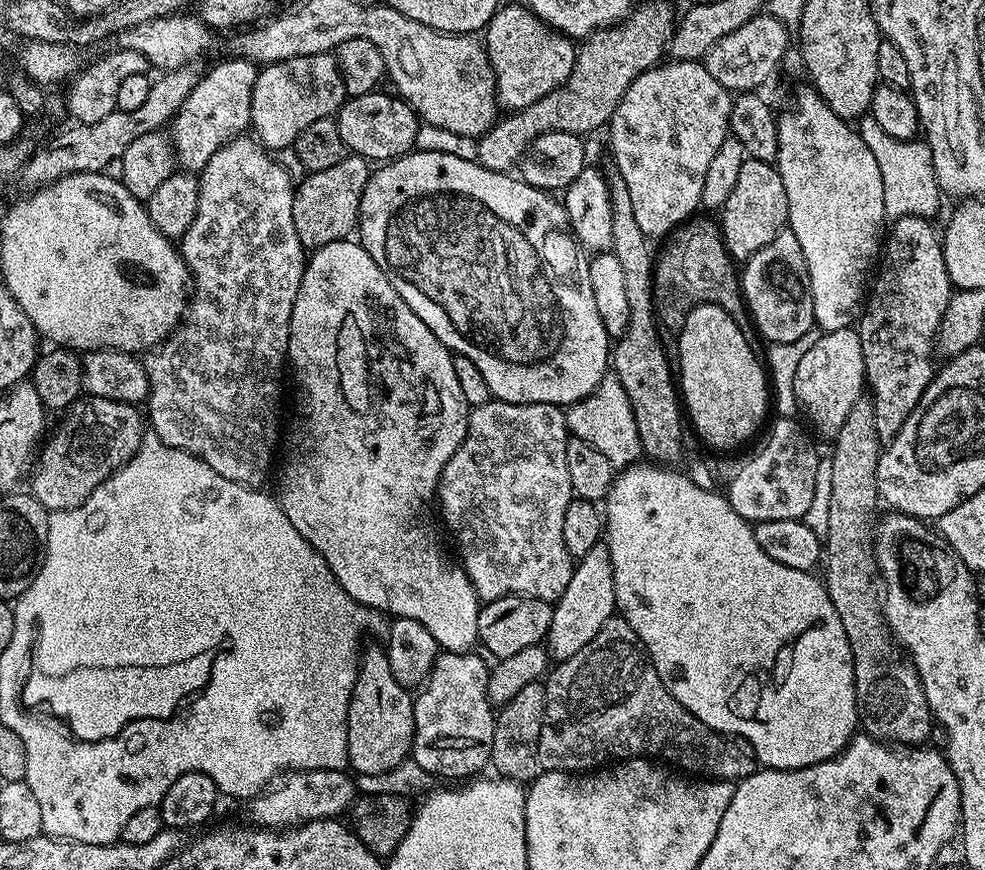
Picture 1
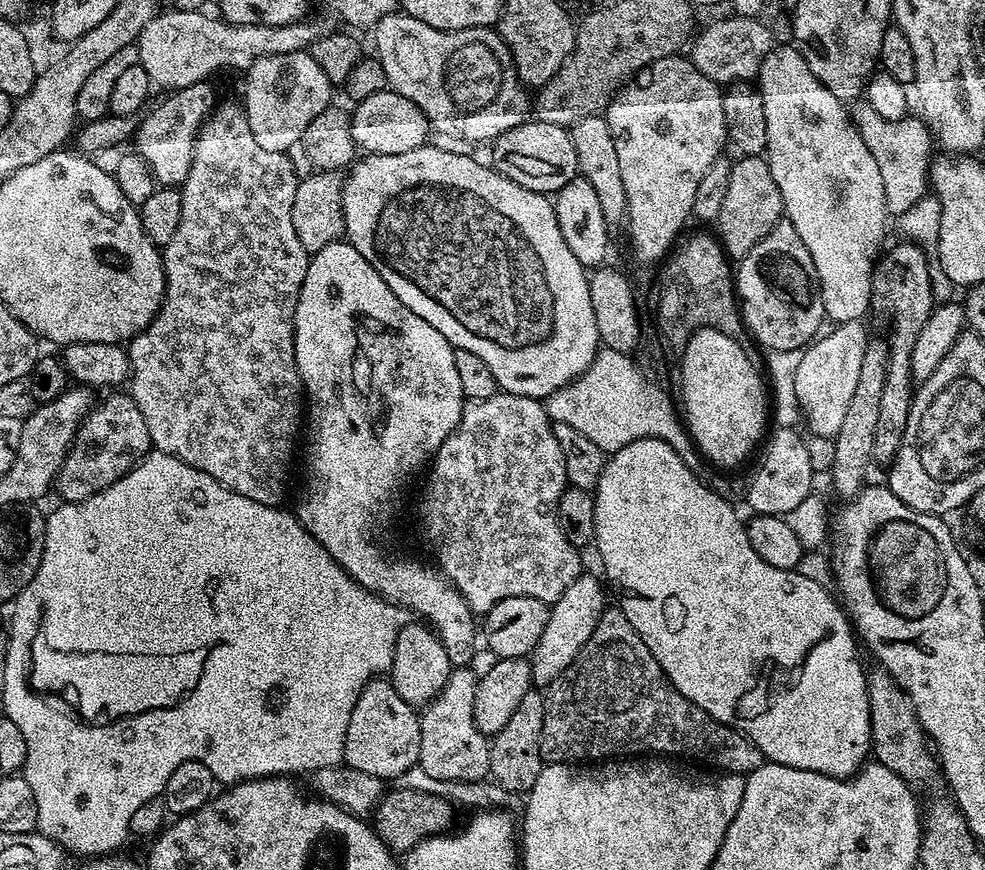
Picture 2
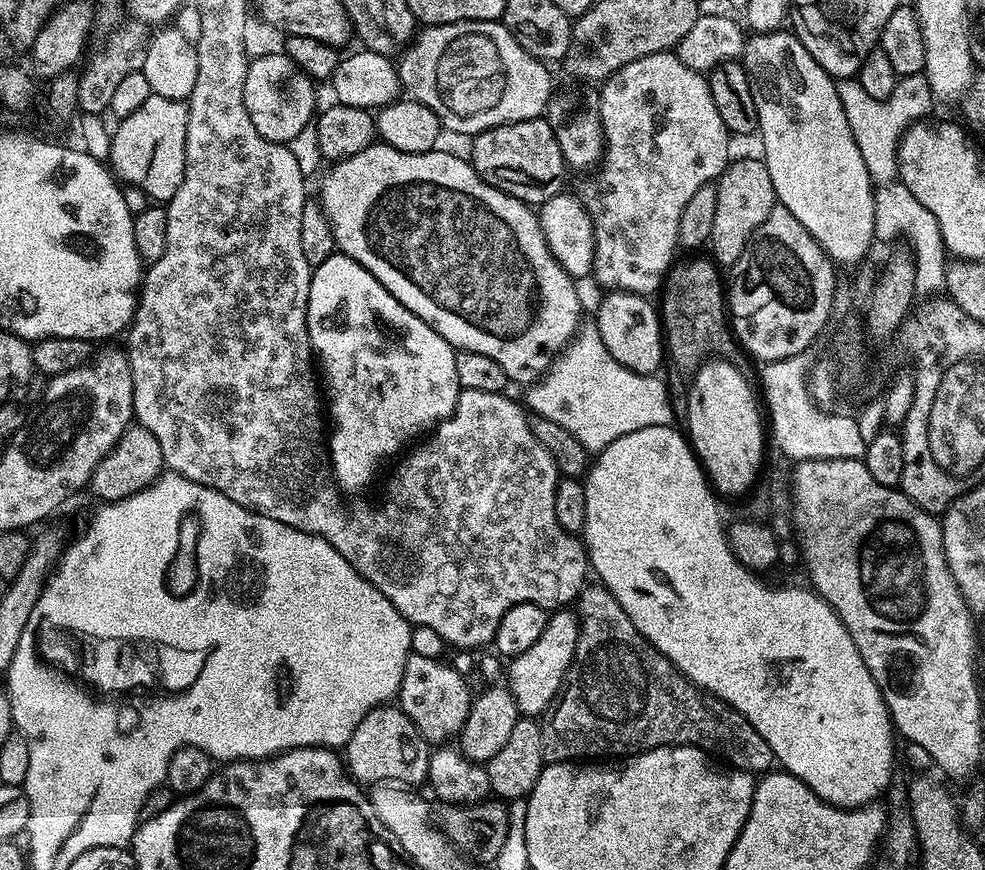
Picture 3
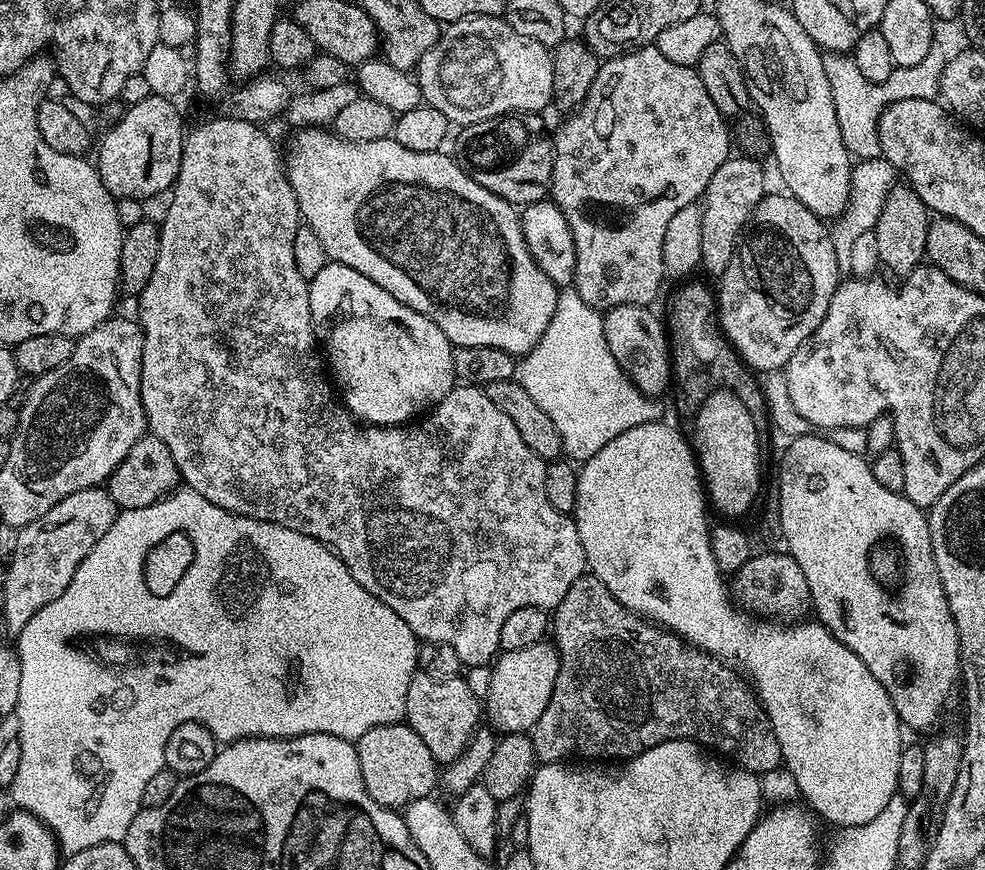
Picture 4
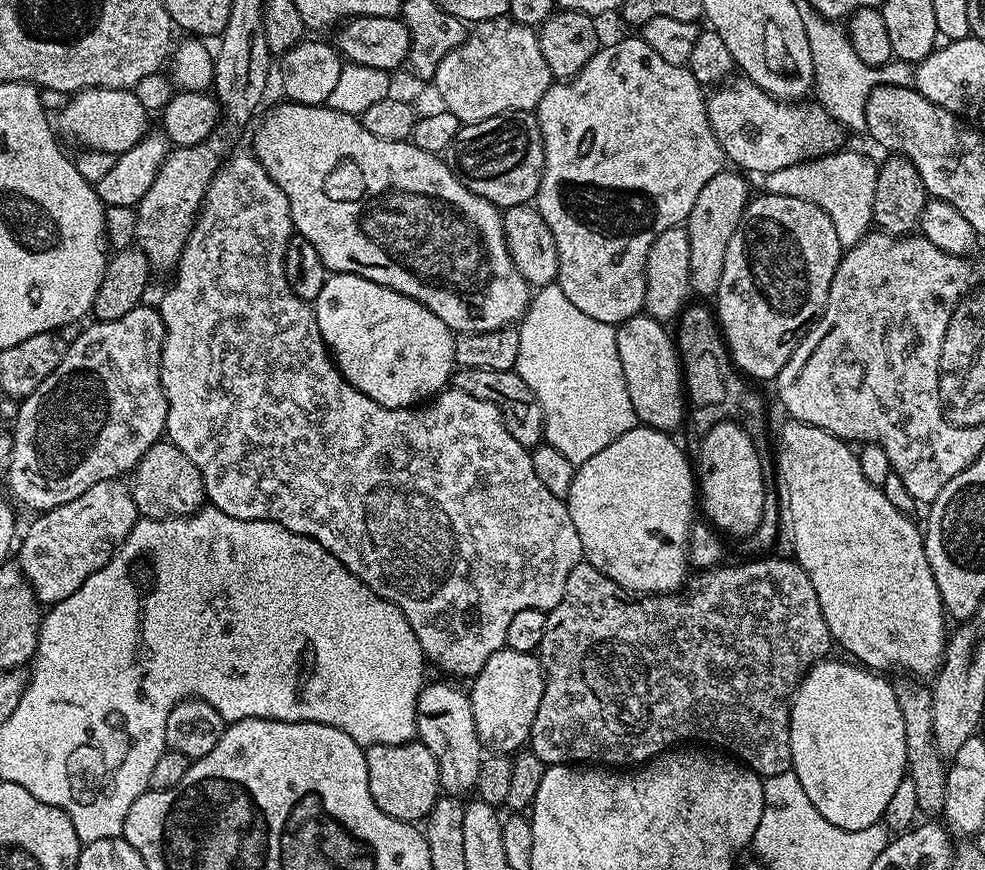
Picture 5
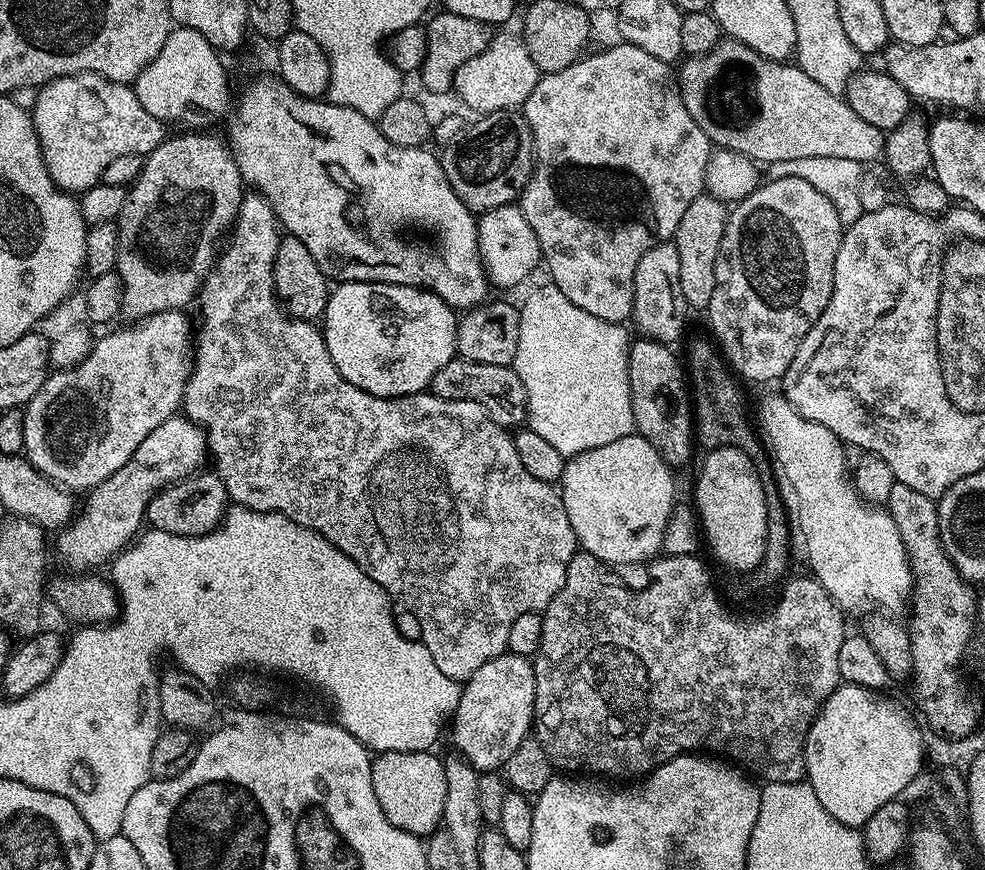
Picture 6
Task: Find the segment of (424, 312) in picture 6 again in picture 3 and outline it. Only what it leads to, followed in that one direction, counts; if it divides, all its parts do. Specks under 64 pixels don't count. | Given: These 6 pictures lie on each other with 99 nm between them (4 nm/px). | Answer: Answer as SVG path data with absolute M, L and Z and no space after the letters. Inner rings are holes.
M333 254L330 258L326 258L326 262L313 267L306 322L308 323L308 337L312 343L312 351L318 357L318 368L322 373L322 392L326 397L326 412L327 415L328 412L332 415L332 424L330 420L330 431L326 436L326 460L330 465L333 481L341 493L356 492L352 494L360 494L363 493L360 491L375 478L376 471L391 456L399 457L409 445L419 441L425 434L431 433L436 425L442 423L452 413L462 391L456 369L457 349L453 348L451 344L447 344L430 325L422 322L422 318L418 318L418 314L406 310L406 306L402 306L402 302L398 302L398 298L394 298L394 294L390 294L390 290L386 290L386 286L382 286L382 282L378 282L378 278L374 278L374 274L370 274L370 270L366 270L354 258L343 254Z

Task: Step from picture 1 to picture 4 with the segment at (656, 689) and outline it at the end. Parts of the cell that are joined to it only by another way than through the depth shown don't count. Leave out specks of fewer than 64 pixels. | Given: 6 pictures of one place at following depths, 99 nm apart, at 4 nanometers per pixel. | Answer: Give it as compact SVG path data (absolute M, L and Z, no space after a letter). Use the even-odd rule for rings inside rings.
M585 574L578 578L578 582L574 582L574 586L570 586L566 598L562 598L562 602L551 613L550 636L556 645L560 669L558 670L558 678L554 682L554 694L550 694L550 702L546 702L546 710L542 710L542 718L538 718L538 722L530 733L532 745L536 751L536 759L540 764L568 762L576 758L572 756L589 756L592 759L589 761L592 762L623 762L658 746L662 742L692 740L695 744L735 762L748 772L763 774L781 767L784 755L778 746L778 738L770 726L767 714L764 713L764 707L760 705L755 691L750 687L749 681L737 669L689 644L675 632L669 632L667 628L662 628L659 624L654 624L651 620L646 620L638 613L631 612L626 606L622 606L622 602L618 602L618 598L614 598L610 594L610 590L598 577Z

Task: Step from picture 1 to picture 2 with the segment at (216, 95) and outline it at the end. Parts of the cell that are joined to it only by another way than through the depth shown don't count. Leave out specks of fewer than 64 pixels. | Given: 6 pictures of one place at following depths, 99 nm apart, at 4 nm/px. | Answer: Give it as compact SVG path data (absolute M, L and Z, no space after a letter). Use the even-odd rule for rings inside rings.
M199 80L196 84L169 91L165 95L168 97L144 121L141 119L137 123L134 151L143 158L146 166L150 166L157 185L180 186L183 185L186 174L190 174L196 136L218 104L216 92L210 85L208 80Z

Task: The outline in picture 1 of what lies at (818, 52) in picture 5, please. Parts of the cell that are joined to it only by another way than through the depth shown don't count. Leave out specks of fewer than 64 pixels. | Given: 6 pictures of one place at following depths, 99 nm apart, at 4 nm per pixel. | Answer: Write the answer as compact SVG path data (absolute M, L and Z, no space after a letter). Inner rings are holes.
M870 114L860 118L856 129L869 147L870 154L877 159L882 173L885 215L892 220L904 216L923 216L925 219L936 217L944 198L934 174L933 154L928 144L922 140L891 138Z

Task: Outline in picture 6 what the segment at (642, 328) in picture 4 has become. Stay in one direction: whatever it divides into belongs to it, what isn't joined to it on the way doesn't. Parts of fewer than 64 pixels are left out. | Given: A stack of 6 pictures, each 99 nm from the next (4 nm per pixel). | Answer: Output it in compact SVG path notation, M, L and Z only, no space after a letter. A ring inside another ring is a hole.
M633 339L628 345L628 377L630 378L630 402L636 423L635 431L639 436L650 441L654 450L662 454L667 464L679 466L691 458L692 448L694 449L694 408L690 403L690 388L686 383L686 372L682 367L681 357L679 360L672 351L669 345L657 340Z

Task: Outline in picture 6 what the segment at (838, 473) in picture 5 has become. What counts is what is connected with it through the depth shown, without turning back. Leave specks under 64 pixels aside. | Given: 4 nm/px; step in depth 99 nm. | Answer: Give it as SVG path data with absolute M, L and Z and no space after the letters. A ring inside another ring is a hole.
M783 394L768 396L760 404L760 413L755 413L755 423L758 425L759 435L762 437L762 443L768 453L768 459L772 462L772 475L775 476L780 487L780 496L784 499L784 509L788 511L789 521L794 529L795 535L804 543L804 556L808 559L811 575L830 594L830 598L840 607L840 611L845 614L851 612L860 612L859 614L868 614L873 610L896 610L909 603L912 595L912 567L908 564L908 555L906 546L902 542L902 534L898 534L898 526L894 526L894 518L883 507L865 504L856 493L856 485L850 475L850 469L846 464L844 457L844 444L833 432L826 430L826 426L818 426L818 422L810 422L790 406L790 402Z

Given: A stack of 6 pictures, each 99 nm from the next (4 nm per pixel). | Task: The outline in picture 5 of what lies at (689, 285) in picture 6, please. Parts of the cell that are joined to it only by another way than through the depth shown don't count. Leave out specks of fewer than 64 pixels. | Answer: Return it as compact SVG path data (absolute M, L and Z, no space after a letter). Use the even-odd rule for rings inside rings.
M725 170L714 174L714 178L710 178L706 186L702 186L694 202L694 210L690 210L688 215L686 227L690 238L690 289L695 295L696 292L700 295L697 297L715 297L718 282L722 282L726 246L730 246L730 238L734 238L734 230L738 230L738 222L750 199L748 184L743 178L745 179L736 170Z

